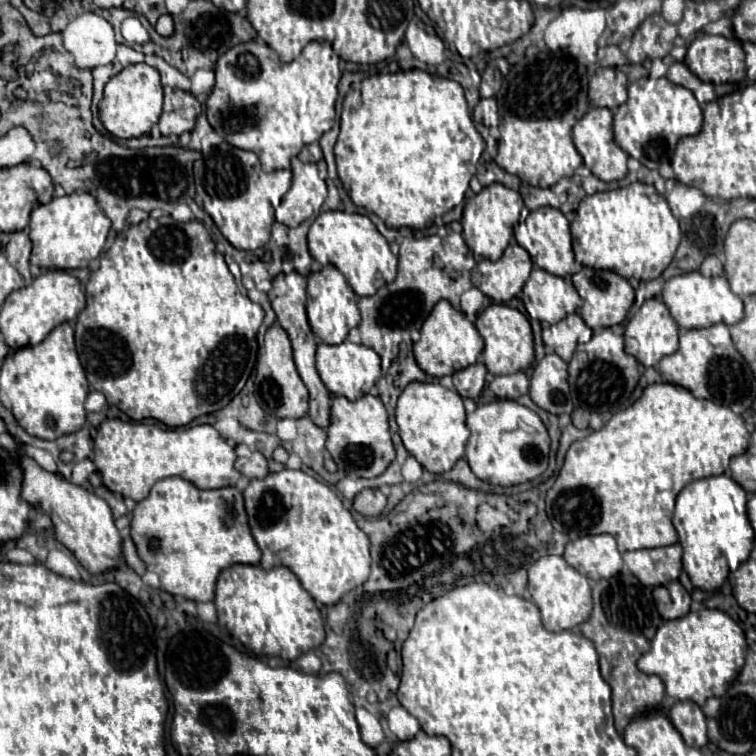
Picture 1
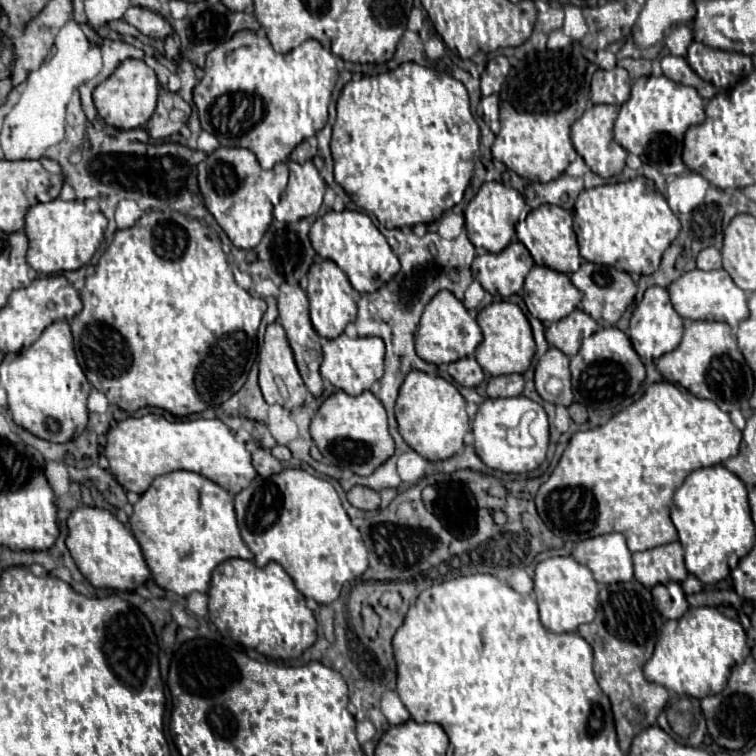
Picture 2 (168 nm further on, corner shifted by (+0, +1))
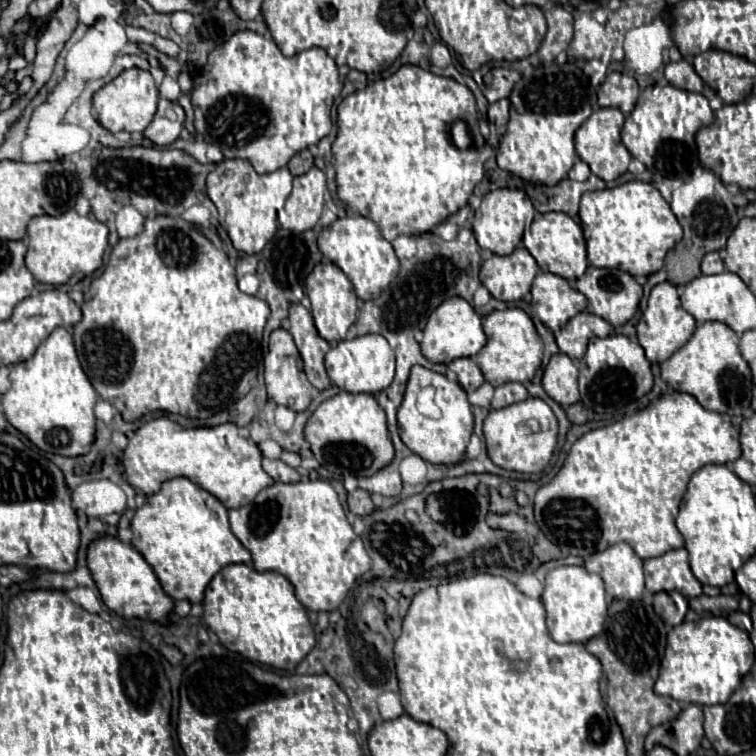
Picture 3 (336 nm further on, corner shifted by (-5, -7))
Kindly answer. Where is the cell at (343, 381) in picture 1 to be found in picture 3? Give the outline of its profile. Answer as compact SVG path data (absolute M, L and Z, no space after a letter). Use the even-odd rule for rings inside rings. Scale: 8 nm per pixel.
M366 334L354 340L342 340L326 354L326 372L332 384L352 394L374 394L390 386L394 378L394 350L380 334Z

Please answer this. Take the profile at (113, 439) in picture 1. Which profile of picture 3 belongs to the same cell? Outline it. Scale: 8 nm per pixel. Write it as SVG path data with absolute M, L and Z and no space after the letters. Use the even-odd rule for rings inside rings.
M166 416L148 420L128 440L120 462L126 480L146 496L156 494L162 482L184 476L214 494L226 508L240 508L254 502L256 494L274 482L262 470L260 448L240 436L238 428L230 422L212 428L182 428Z

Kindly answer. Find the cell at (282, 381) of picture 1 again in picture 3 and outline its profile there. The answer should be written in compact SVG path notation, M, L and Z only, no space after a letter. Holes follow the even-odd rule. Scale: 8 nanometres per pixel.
M278 328L270 334L269 349L266 358L264 358L264 378L266 378L266 388L268 388L268 398L274 400L276 404L284 404L292 408L294 412L302 412L310 406L310 392L312 384L306 380L306 374L302 370L302 358L296 350L296 344L290 336L288 330Z

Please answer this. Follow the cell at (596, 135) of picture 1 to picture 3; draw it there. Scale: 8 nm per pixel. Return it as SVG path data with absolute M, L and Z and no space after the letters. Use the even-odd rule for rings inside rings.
M598 108L592 112L592 116L578 128L574 144L576 144L576 152L581 160L584 160L590 170L602 178L604 182L612 182L618 176L622 176L628 170L628 164L632 160L630 152L626 150L626 146L620 142L620 130L624 124L624 114L616 108Z

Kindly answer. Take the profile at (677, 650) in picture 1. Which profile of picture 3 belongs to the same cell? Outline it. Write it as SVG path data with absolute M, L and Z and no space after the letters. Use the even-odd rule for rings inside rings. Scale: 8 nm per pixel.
M718 616L702 618L698 622L682 622L673 627L666 625L670 629L654 692L684 704L706 706L726 702L740 684L742 676L754 664L754 646L748 632Z

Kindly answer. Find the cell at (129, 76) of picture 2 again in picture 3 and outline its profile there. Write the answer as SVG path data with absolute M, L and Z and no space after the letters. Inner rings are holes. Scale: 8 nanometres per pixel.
M130 68L124 70L120 76L116 76L112 82L102 86L94 94L94 112L98 116L98 122L110 130L110 132L144 132L148 122L152 122L158 106L158 88L154 84L154 78L148 70Z

